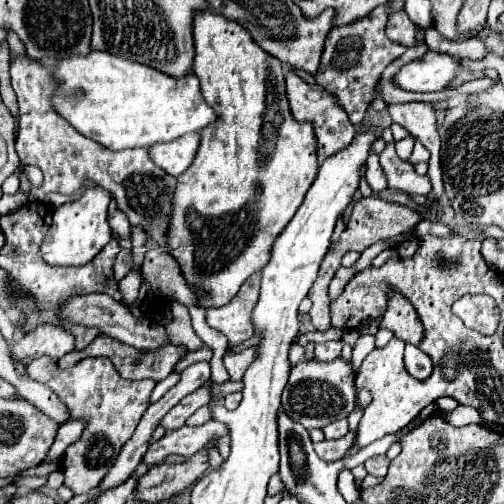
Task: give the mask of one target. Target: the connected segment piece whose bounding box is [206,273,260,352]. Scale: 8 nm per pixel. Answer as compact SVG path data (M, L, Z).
M254 273L242 283L238 295L230 303L226 303L224 307L206 309L208 325L226 335L228 352L232 351L231 348L236 346L236 343L246 341L254 335L252 307L256 305L258 291L260 291L260 273Z

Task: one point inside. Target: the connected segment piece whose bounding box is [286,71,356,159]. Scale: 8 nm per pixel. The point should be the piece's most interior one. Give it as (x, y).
(333, 130)

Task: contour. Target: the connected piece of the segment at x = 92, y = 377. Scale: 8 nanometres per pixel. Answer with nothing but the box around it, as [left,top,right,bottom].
[26,357,156,495]

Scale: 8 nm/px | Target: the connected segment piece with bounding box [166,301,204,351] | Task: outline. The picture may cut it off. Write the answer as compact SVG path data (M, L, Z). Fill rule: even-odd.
M172 301L170 309L172 309L172 315L174 315L174 321L166 325L170 343L177 346L182 345L186 349L190 349L190 351L196 351L198 347L202 347L204 343L200 341L200 337L190 327L188 307L182 305L182 303L178 303L178 301Z

